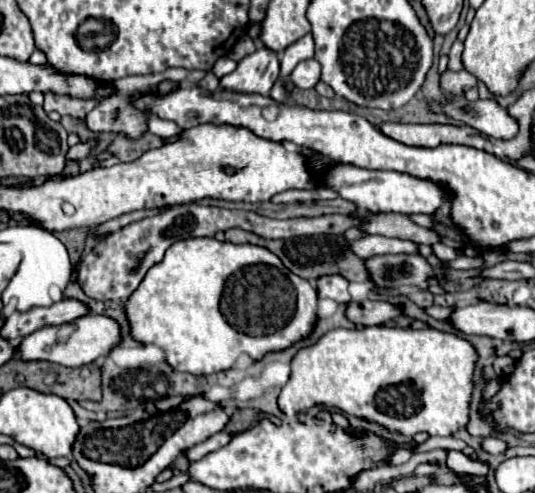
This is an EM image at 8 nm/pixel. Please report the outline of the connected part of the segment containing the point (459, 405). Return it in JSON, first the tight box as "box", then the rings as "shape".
{"box":[279,327,479,435],"shape":[[[363,327],[363,329],[333,329],[315,345],[301,349],[291,361],[291,379],[281,389],[279,407],[283,413],[305,411],[317,403],[331,409],[351,413],[399,431],[415,435],[427,431],[429,435],[453,435],[467,427],[469,407],[473,397],[473,369],[479,361],[475,347],[447,331],[437,329],[401,329],[401,327]]]}

